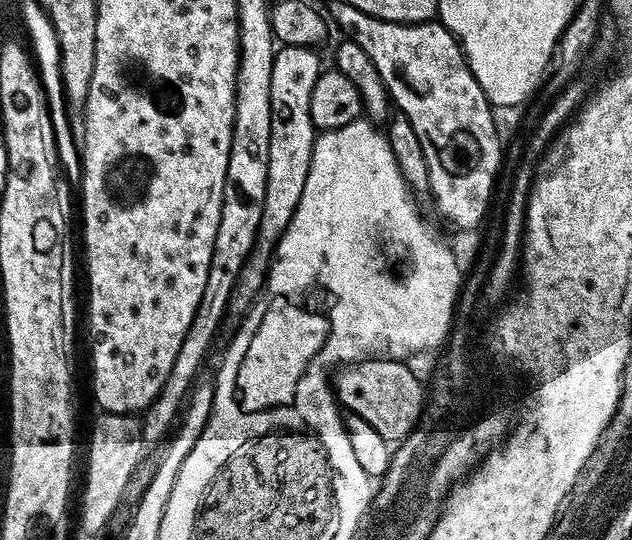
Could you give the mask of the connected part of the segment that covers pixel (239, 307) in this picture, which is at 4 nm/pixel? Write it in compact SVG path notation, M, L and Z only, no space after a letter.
M283 46L275 54L272 82L269 87L272 122L270 123L268 180L265 182L264 209L261 211L259 232L256 235L254 248L248 255L238 282L235 283L235 295L232 296L229 305L232 313L246 313L255 297L259 295L259 291L263 288L263 283L267 280L267 269L271 267L275 244L279 241L280 234L289 226L289 222L297 210L297 202L301 202L301 193L305 190L305 178L309 178L309 166L311 165L317 139L317 129L311 117L313 86L317 86L317 78L321 71L317 53L318 51L315 48L288 48Z

